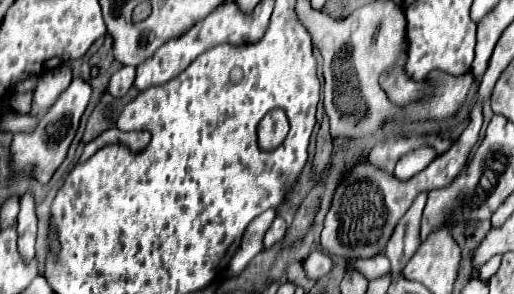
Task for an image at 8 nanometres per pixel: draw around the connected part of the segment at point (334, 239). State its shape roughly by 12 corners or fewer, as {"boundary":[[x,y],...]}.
{"boundary":[[474,116],[448,152],[410,180],[368,162],[346,174],[324,218],[322,248],[382,254],[420,192],[444,188],[478,140]]}

